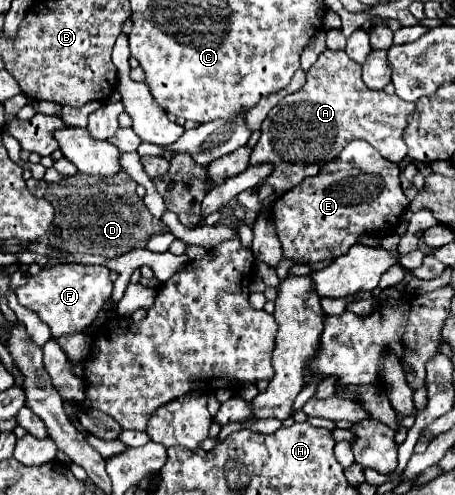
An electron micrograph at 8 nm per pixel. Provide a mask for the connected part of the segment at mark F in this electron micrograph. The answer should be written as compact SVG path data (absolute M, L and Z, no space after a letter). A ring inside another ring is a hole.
M51 247L55 255L47 255L53 259L59 259L61 263L43 267L39 275L31 275L29 281L21 287L17 287L17 299L23 307L35 311L41 321L45 321L53 333L53 337L61 337L65 333L83 331L89 327L97 315L103 311L107 299L111 297L113 283L109 279L109 269L103 265L81 265L81 263L63 263L65 249Z

